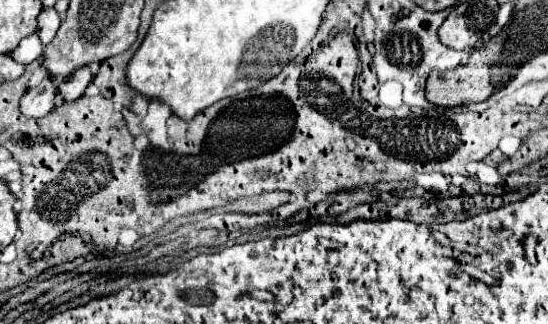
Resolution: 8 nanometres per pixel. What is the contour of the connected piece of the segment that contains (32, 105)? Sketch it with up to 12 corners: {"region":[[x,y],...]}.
{"region":[[45,77],[21,97],[21,113],[45,117],[55,107],[57,85]]}

